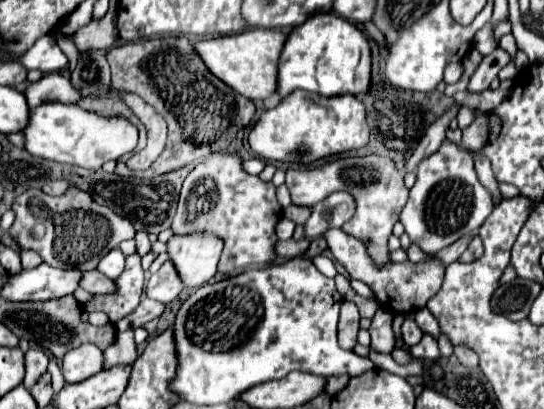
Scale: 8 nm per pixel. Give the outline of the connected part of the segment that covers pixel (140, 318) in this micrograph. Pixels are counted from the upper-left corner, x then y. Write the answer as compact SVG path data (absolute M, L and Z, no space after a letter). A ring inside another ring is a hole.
M141 300L139 306L135 308L135 312L131 312L129 316L125 316L123 320L115 322L115 330L117 332L125 332L125 330L135 330L145 326L147 322L151 322L153 318L159 318L165 310L165 304L155 302L155 300Z

